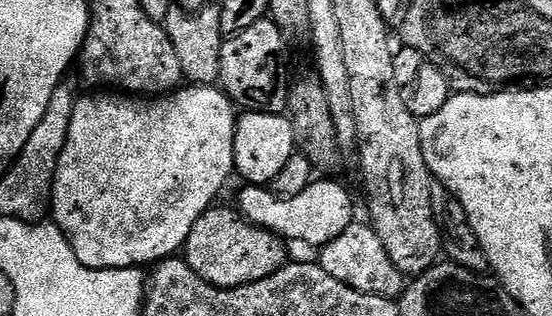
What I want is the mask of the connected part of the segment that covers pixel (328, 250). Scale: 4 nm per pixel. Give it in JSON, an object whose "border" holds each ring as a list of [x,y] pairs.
{"border":[[[369,224],[349,225],[344,232],[321,246],[320,253],[322,253],[320,264],[323,271],[332,275],[332,279],[340,279],[340,283],[361,293],[383,299],[389,299],[389,297],[397,299],[402,296],[408,284],[404,274],[395,267],[392,259],[388,259],[388,251],[384,251],[384,243],[380,235]]]}

